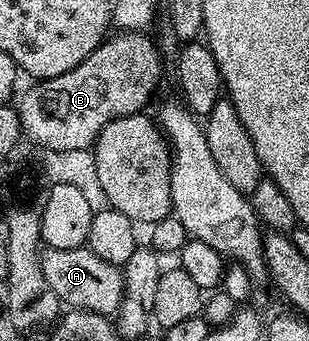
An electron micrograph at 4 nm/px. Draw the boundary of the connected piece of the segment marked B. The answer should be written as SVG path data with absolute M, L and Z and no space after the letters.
M140 31L113 34L101 42L82 63L75 65L75 69L54 79L43 79L32 84L34 87L22 97L21 103L16 104L17 121L26 140L38 143L46 152L92 148L97 142L97 135L111 120L146 110L149 98L157 89L157 82L161 83L163 79L162 59L157 45L148 34Z

